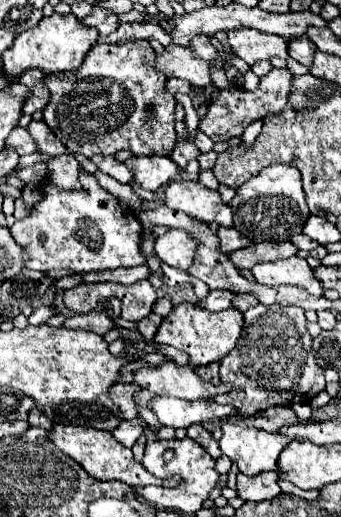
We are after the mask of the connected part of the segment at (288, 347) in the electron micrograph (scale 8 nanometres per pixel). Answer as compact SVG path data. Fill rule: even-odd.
M257 304L245 314L243 334L221 364L221 382L231 384L231 404L245 416L271 406L307 404L317 392L325 388L323 368L317 366L311 352L311 336L305 328L305 310L297 306L263 306Z

